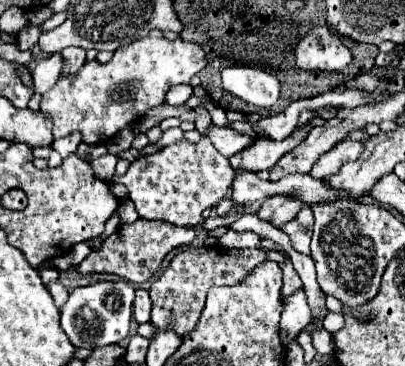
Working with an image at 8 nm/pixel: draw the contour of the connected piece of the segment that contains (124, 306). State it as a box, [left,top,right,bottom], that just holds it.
[62,281,134,349]

